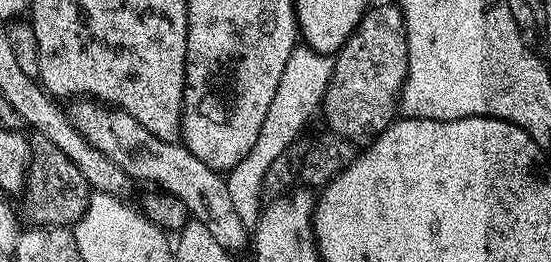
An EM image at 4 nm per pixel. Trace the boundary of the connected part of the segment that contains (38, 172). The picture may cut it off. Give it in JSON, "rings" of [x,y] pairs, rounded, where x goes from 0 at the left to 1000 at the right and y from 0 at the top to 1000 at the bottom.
{"rings":[[[74,531],[60,542],[45,748],[38,756],[47,828],[54,840],[49,847],[69,866],[134,866],[162,782],[165,733],[152,668],[145,668],[145,637],[138,637],[138,622],[131,622],[131,607],[123,607],[109,561]]]}

